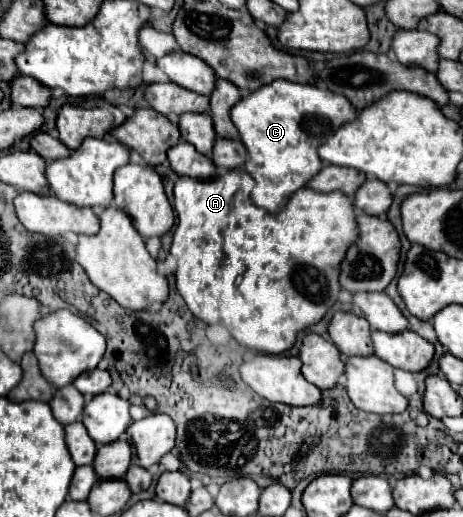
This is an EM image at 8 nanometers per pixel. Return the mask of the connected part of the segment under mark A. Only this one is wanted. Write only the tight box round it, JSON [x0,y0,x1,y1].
[170,169,360,355]

